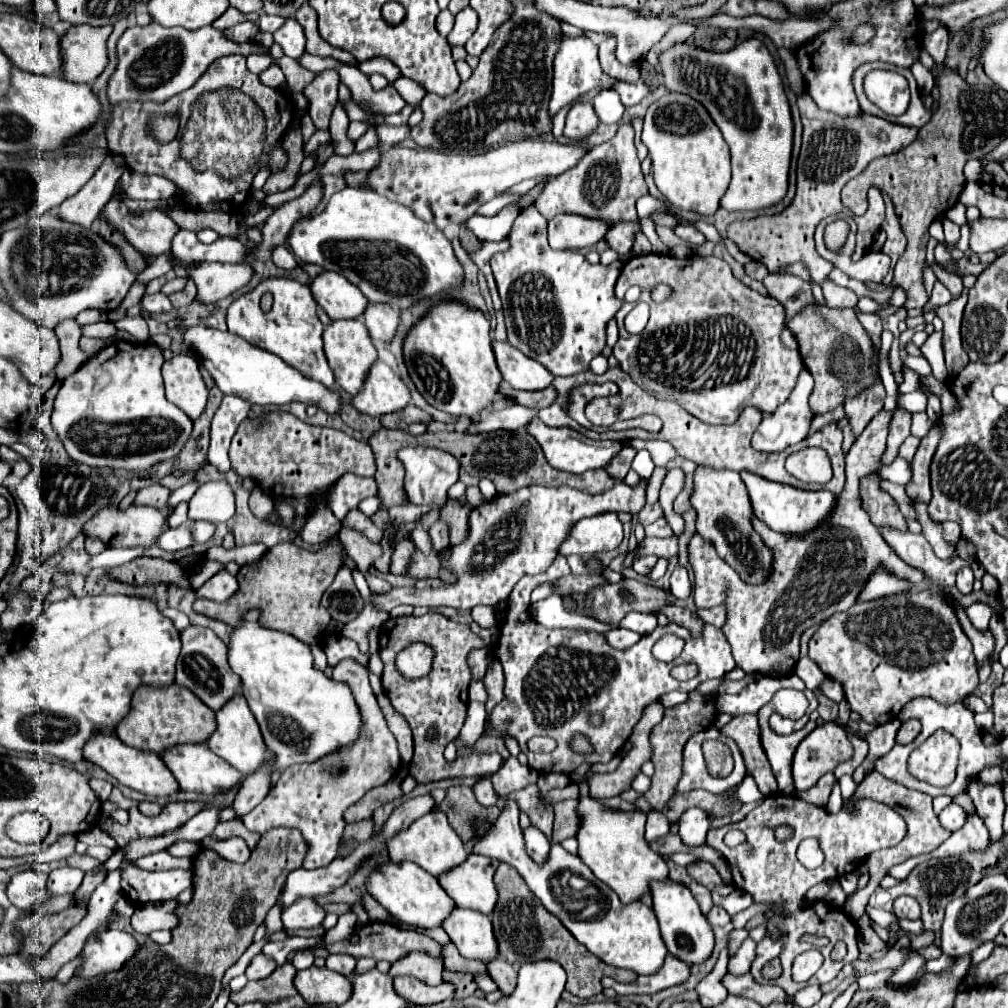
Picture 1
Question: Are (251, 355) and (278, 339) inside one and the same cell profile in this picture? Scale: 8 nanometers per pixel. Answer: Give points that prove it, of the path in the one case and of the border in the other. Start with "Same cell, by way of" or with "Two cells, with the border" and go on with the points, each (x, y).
Two cells, with the border (234, 334), (250, 342), (253, 346), (258, 346), (263, 350), (267, 350), (267, 352), (276, 354), (283, 362), (289, 365)

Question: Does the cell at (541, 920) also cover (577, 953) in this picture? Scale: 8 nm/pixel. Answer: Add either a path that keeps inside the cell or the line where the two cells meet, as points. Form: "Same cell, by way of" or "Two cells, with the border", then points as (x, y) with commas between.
Same cell, by way of (561, 931)

